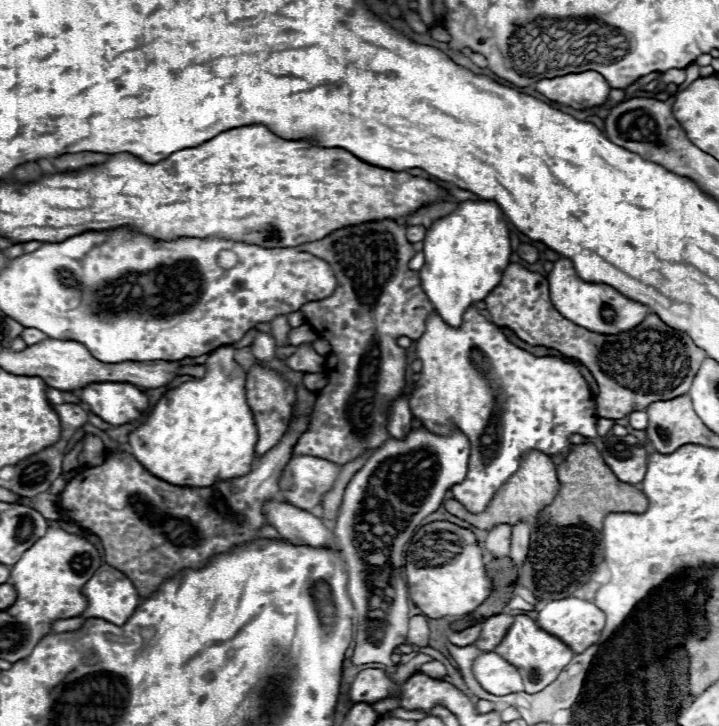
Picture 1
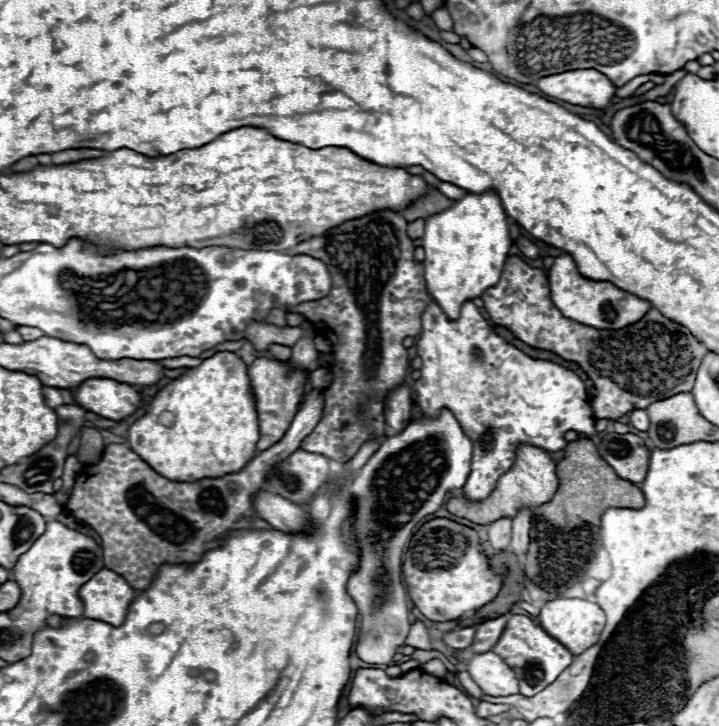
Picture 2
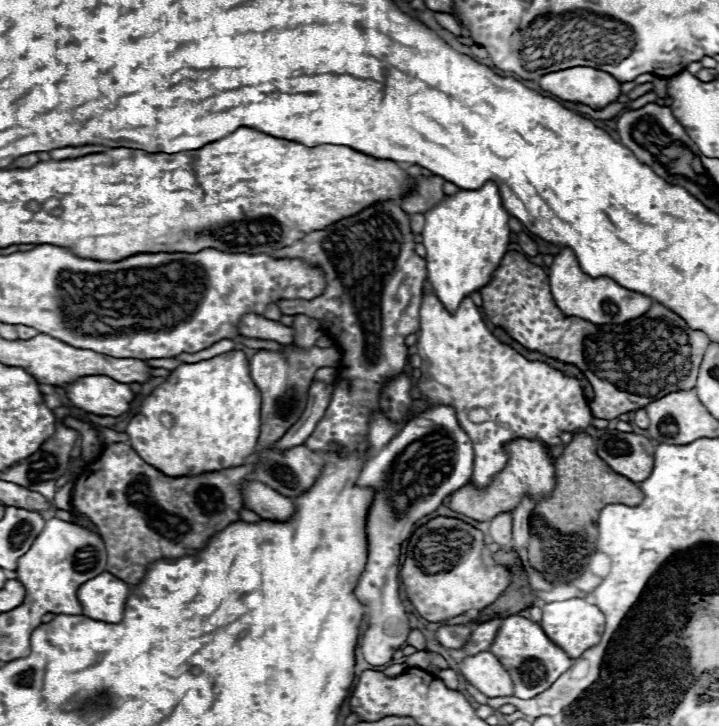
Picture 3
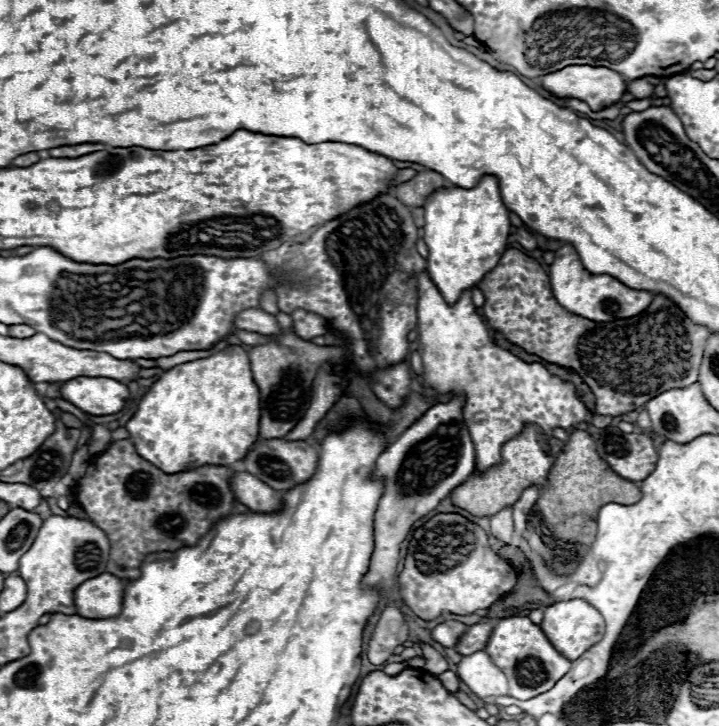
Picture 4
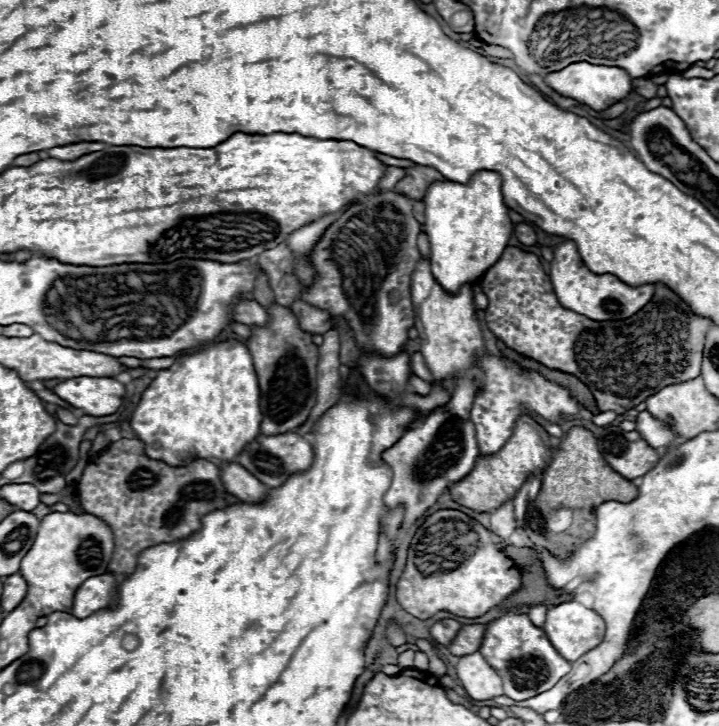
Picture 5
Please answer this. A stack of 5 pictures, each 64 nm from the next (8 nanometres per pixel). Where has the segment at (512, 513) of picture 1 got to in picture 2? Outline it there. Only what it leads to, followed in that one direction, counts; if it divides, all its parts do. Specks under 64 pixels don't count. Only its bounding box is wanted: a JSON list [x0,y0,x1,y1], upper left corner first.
[446,446,558,526]

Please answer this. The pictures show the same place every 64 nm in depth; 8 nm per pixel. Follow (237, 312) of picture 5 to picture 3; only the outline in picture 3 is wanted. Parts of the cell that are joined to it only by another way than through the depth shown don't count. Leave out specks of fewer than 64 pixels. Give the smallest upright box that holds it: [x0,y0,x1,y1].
[240,314,294,344]

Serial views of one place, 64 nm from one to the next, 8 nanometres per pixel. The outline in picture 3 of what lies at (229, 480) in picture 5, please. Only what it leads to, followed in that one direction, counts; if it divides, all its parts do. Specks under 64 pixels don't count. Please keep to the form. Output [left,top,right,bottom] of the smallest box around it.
[244,482,296,522]

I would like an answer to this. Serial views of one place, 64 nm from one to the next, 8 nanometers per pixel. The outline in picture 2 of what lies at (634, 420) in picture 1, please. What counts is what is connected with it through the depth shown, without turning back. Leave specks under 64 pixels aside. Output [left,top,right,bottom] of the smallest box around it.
[630,410,648,432]

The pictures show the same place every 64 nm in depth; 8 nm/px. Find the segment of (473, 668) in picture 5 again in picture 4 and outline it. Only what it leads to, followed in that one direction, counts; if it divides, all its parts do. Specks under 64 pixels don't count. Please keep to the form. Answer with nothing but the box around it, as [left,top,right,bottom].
[456,650,508,700]

